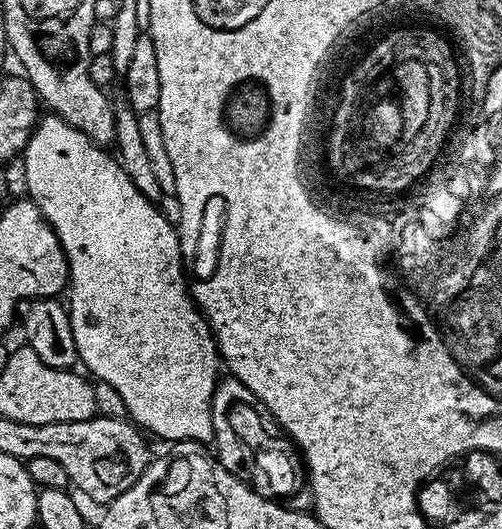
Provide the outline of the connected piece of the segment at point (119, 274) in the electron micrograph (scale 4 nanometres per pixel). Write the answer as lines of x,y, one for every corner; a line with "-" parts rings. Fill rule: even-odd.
46,115
39,120
38,124
34,126
34,131
28,139
24,152
21,154
21,161
22,173
26,176
26,189
30,192
27,193
29,200
33,201
34,206
41,211
44,219
56,231
70,268
68,312
72,323
72,339
76,339
76,351
81,368
91,378
115,389
123,400
129,420
139,430
145,431
147,434
155,433
156,436
170,441
169,443
179,441
209,442
214,436
210,405
213,403
214,388
217,387
220,378
220,372
218,372
218,365
220,369
220,354
218,343
214,340
214,332
210,330
209,323
203,317
198,306
195,305
191,290
188,288
188,281
186,285
186,273
182,270
184,258
178,242
175,222
171,218
169,221
158,210
159,206
155,202
145,198
137,190
136,185
132,183
132,179
121,169
121,163
113,152
107,151
92,139
88,139
88,135
84,135
84,131
76,131
76,127
64,123
64,119
59,117

